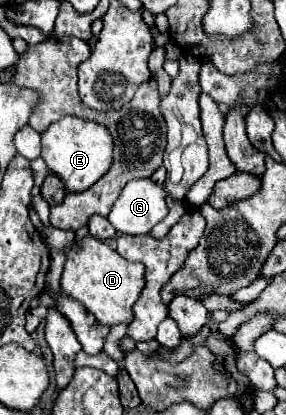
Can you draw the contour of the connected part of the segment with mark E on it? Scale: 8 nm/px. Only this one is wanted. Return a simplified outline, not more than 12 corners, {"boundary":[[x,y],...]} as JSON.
{"boundary":[[64,117],[42,133],[42,159],[68,191],[110,169],[114,139]]}

